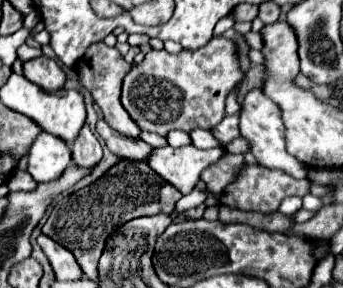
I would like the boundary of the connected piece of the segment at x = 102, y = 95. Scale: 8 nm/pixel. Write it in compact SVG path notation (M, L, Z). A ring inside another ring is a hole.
M103 41L94 43L92 49L94 49L94 55L92 55L94 69L76 69L78 77L80 77L80 83L92 93L96 105L102 109L104 119L110 123L110 127L114 127L118 133L122 133L126 137L138 139L140 137L140 127L130 119L130 115L126 113L126 109L122 107L120 102L122 79L130 71L130 65L122 59L122 55L115 47L109 47Z

